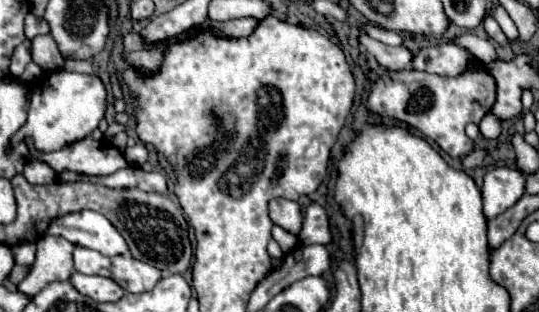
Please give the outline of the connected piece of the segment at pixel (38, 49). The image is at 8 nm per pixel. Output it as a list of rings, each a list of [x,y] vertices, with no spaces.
[[[37,35],[33,39],[33,47],[31,47],[31,55],[33,61],[43,69],[43,71],[55,71],[61,69],[65,59],[57,49],[57,43],[53,41],[51,35]]]

